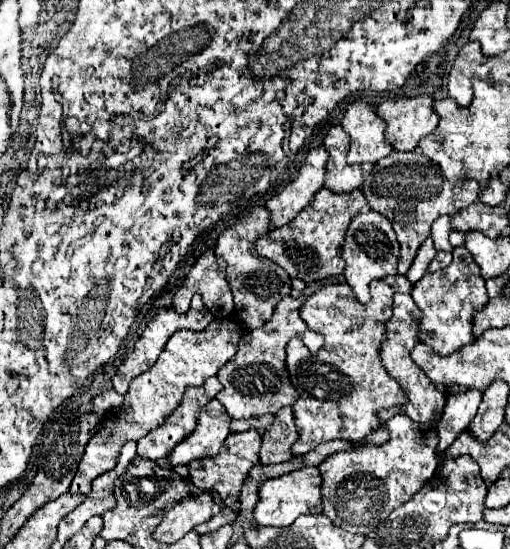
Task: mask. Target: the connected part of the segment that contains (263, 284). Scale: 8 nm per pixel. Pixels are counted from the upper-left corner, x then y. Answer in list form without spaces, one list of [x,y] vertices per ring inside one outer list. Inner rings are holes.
[[[255,207],[245,219],[241,219],[237,225],[223,231],[215,245],[215,255],[223,257],[227,263],[227,279],[235,297],[235,321],[241,323],[247,331],[263,327],[277,303],[291,293],[291,277],[285,269],[275,265],[273,261],[261,257],[255,249],[255,241],[265,237],[269,231],[269,213],[265,207]]]

